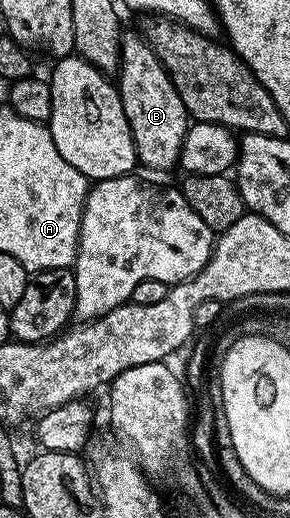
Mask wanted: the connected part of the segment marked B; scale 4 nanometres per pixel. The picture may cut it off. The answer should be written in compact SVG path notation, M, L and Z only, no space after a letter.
M122 32L121 68L119 70L119 92L127 123L135 143L138 162L149 169L169 169L181 159L181 144L187 135L191 118L183 107L183 99L169 78L163 63L155 55L152 45L144 36Z

